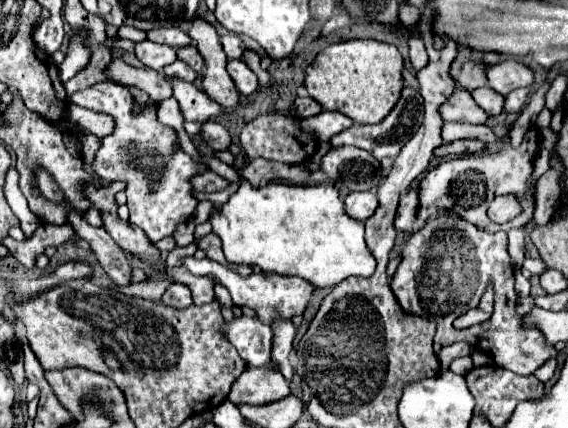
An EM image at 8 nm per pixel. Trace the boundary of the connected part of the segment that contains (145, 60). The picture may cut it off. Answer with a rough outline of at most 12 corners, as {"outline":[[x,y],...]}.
{"outline":[[153,41],[135,45],[135,53],[149,69],[161,71],[177,59],[169,45]]}

